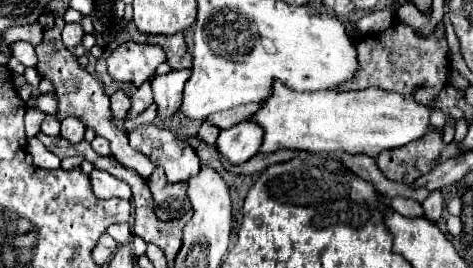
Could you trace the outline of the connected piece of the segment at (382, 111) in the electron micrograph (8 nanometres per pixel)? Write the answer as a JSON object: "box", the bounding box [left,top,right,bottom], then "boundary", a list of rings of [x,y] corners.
{"box":[249,82,429,158],"boundary":[[[273,82],[271,94],[261,102],[261,108],[251,114],[249,120],[259,124],[265,132],[261,144],[261,152],[265,154],[293,148],[313,154],[347,152],[375,158],[385,148],[403,146],[415,138],[421,138],[429,128],[429,110],[419,106],[413,98],[403,98],[401,94],[379,88],[365,88],[355,92],[295,92],[281,82]]]}

